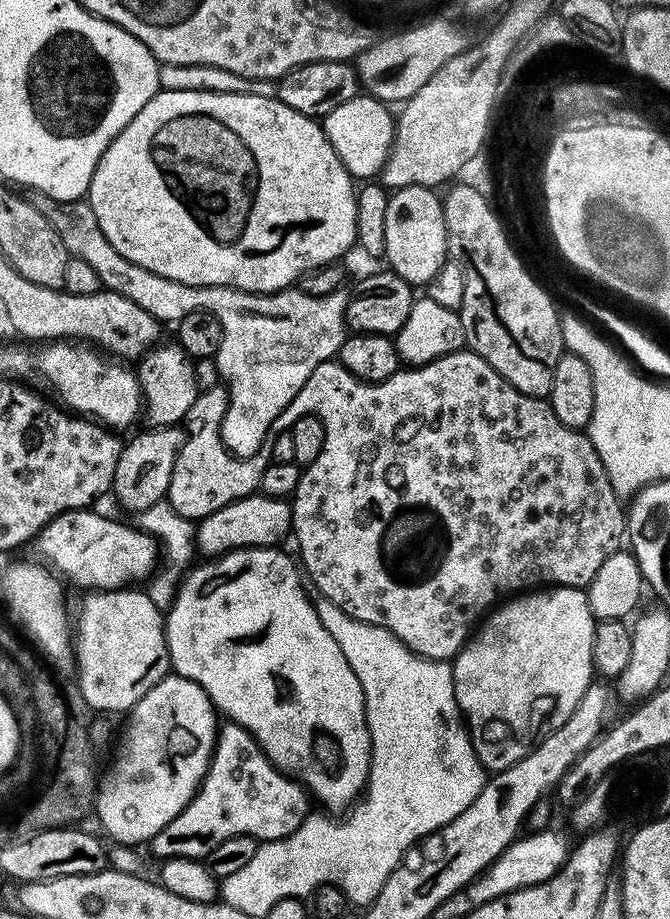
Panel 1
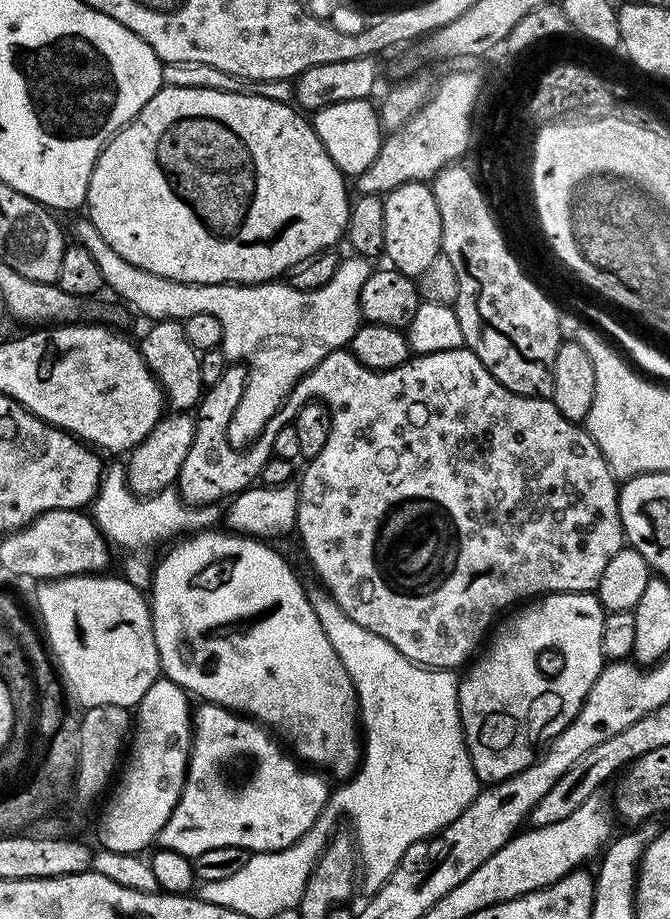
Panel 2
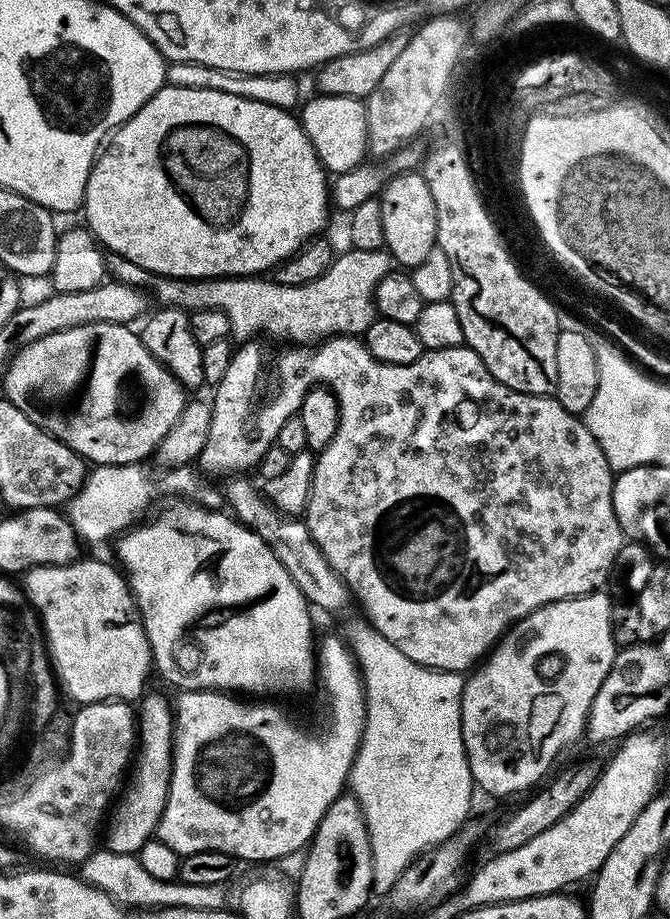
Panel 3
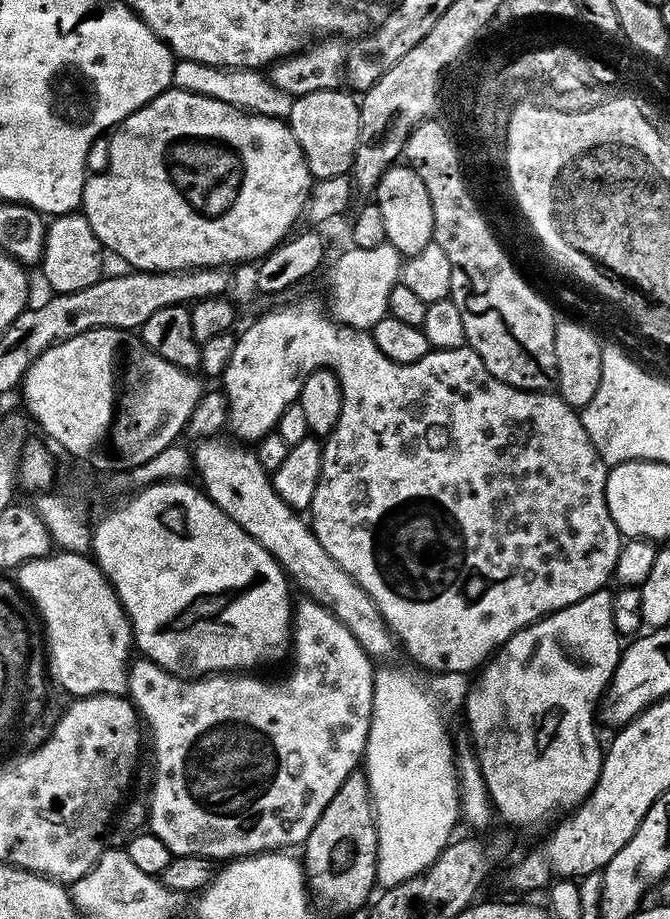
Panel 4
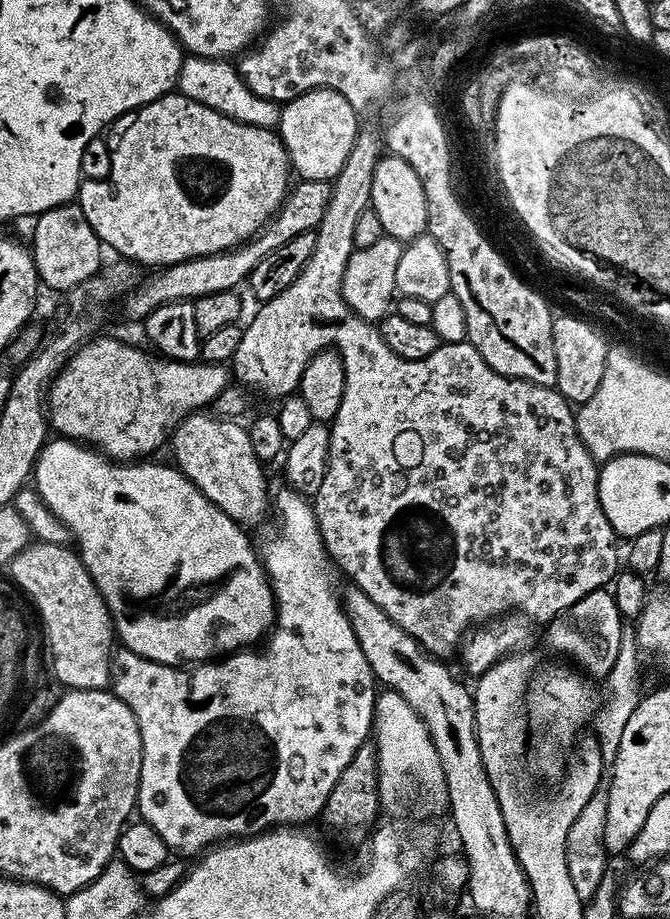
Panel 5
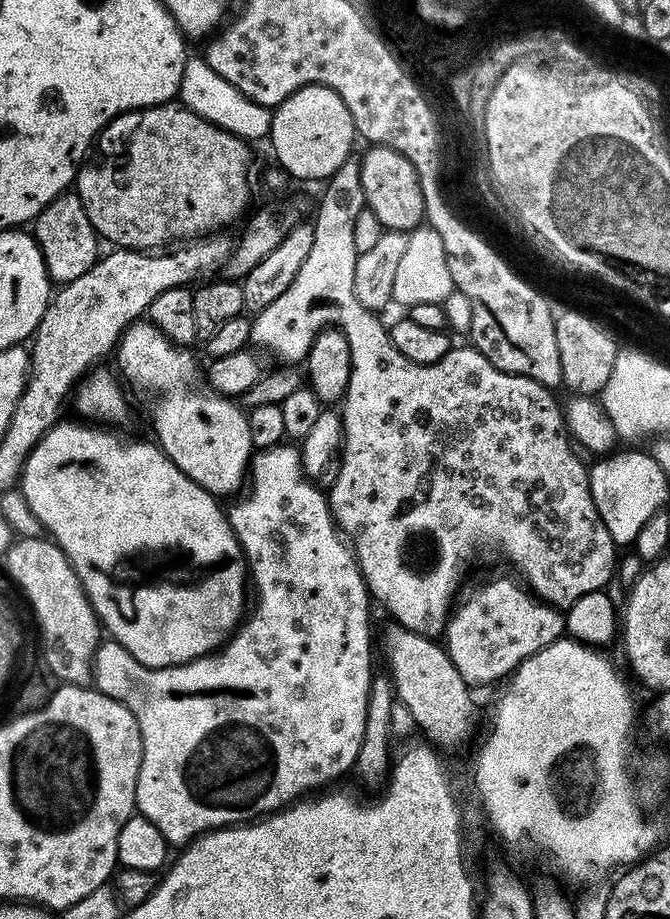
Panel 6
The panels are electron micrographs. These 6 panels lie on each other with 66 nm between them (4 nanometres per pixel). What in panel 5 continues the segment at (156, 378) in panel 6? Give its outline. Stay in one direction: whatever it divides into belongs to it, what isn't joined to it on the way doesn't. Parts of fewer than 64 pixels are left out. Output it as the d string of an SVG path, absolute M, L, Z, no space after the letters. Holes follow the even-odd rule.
M204 410L191 413L176 425L170 437L170 448L172 444L172 452L176 455L175 467L179 468L184 477L194 486L198 486L198 490L202 490L202 494L210 498L210 502L214 502L214 506L221 508L231 520L235 520L241 526L260 524L264 520L264 515L267 512L269 515L270 512L270 488L268 492L268 480L264 477L265 465L250 447L248 429L235 419L215 414L207 416L208 414Z

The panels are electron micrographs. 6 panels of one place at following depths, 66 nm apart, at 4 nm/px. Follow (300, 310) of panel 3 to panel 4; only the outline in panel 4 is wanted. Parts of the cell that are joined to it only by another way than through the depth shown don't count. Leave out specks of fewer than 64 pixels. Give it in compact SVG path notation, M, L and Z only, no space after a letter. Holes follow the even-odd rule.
M369 246L367 250L345 247L346 250L331 264L328 272L328 300L326 307L332 319L351 328L370 330L383 316L388 315L390 290L400 283L402 257L394 246Z

